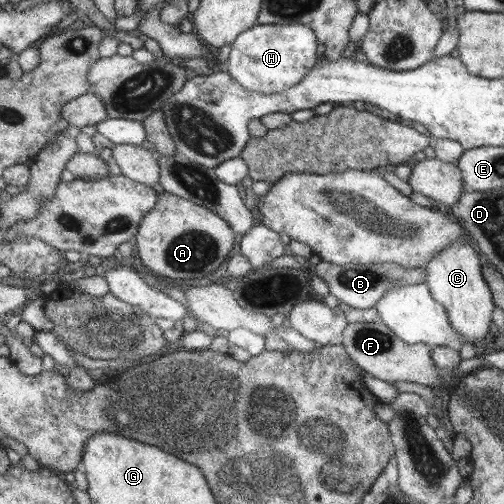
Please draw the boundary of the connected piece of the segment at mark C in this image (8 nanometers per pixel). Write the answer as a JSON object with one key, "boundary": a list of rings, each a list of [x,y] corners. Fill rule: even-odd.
{"boundary":[[[456,240],[441,249],[425,266],[426,277],[424,283],[430,290],[430,294],[445,310],[449,317],[450,326],[457,331],[462,340],[471,343],[485,338],[489,332],[493,303],[489,287],[485,285],[481,272],[479,272],[479,260],[475,252],[463,244],[465,240]]]}

